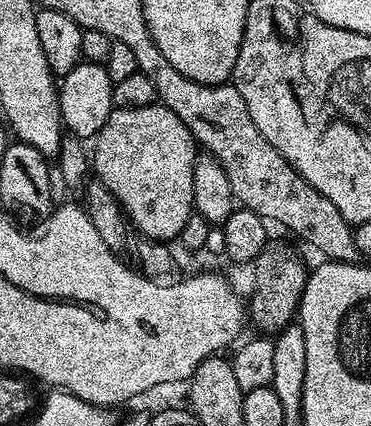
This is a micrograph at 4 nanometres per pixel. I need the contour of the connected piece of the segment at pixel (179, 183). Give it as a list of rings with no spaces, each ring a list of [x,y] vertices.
[[[159,104],[146,108],[129,110],[113,109],[106,124],[96,133],[94,145],[90,150],[90,166],[95,177],[109,189],[120,204],[127,221],[141,230],[145,239],[161,244],[167,238],[179,239],[182,224],[194,212],[192,193],[194,192],[194,164],[198,157],[198,143],[192,137],[190,128]]]

